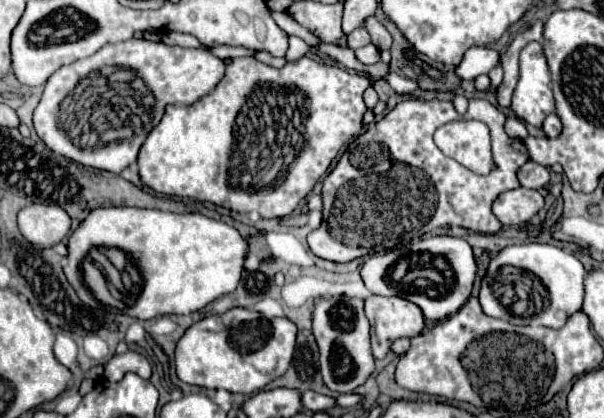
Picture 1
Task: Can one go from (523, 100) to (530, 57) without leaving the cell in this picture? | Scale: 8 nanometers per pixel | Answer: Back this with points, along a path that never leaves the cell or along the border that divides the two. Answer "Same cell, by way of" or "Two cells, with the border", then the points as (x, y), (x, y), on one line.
Same cell, by way of (527, 78)

